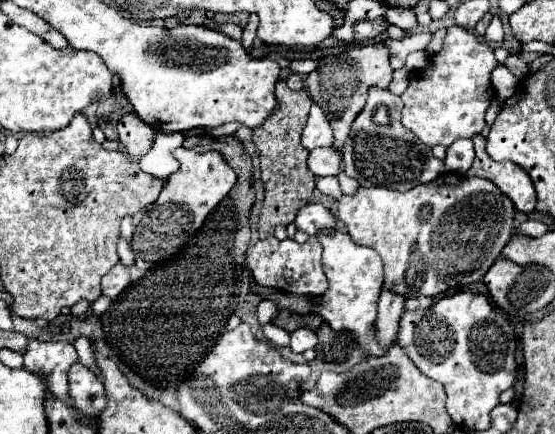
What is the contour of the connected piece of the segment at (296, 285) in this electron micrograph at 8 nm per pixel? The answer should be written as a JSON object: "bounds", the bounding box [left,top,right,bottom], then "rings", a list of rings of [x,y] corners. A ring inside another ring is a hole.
{"bounds":[246,237,328,295],"rings":[[[268,237],[258,241],[252,251],[246,255],[246,265],[252,271],[256,283],[264,287],[274,287],[280,291],[294,291],[304,295],[322,295],[328,287],[328,279],[322,269],[322,247],[316,237],[308,237],[306,243],[296,243],[294,239],[278,241],[276,237]]]}

